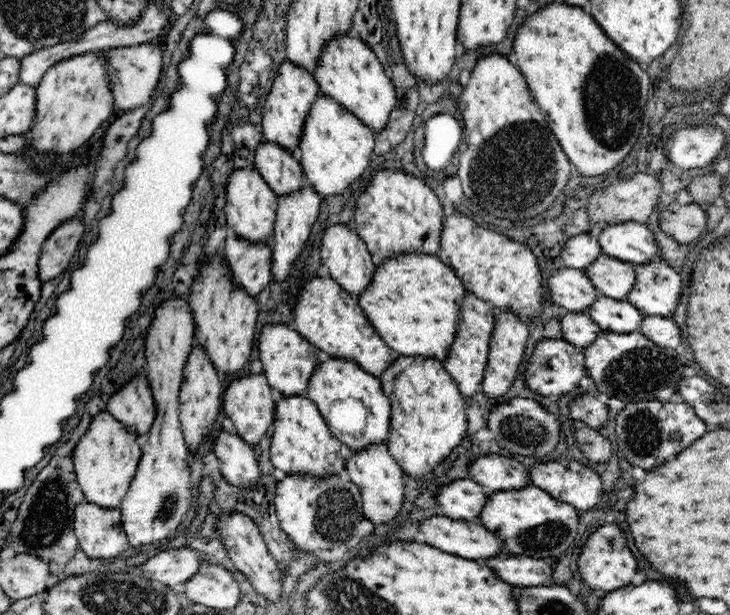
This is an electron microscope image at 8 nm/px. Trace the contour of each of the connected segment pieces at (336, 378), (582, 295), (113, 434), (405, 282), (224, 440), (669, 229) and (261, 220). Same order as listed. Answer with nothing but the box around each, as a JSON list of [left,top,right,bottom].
[[304,357,391,452],[546,269,601,312],[74,412,142,508],[356,253,468,362],[212,431,261,488],[661,203,708,244],[225,168,277,244]]

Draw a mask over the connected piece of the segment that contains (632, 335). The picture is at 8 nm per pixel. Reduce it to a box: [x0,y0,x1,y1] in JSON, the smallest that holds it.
[581,331,684,404]

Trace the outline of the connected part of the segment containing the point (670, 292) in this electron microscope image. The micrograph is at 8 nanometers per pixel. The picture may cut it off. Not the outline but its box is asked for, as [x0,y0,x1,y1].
[628,261,682,317]

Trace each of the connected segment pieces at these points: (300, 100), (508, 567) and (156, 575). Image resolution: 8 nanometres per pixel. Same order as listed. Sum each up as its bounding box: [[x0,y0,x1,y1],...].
[[261,59,319,156],[486,554,554,587],[141,544,204,588]]

